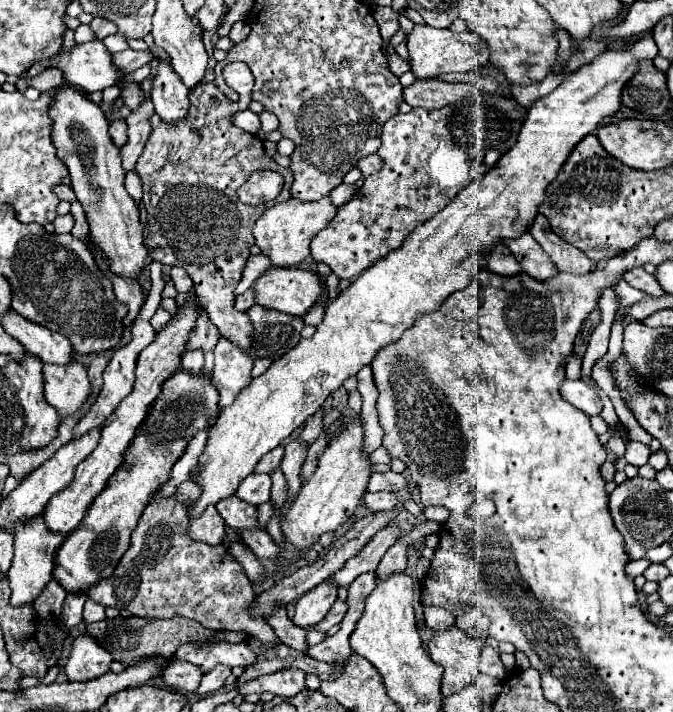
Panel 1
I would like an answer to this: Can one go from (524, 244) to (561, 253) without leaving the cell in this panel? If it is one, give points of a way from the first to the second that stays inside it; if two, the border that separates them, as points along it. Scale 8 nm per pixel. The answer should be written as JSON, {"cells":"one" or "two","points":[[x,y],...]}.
{"cells":"two","points":[[528,230],[535,238],[535,241],[541,245],[543,251],[553,260],[559,271]]}

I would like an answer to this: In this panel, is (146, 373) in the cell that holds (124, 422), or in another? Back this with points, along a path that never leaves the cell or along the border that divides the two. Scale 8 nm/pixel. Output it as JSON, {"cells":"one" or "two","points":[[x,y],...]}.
{"cells":"one","points":[[137,400]]}

